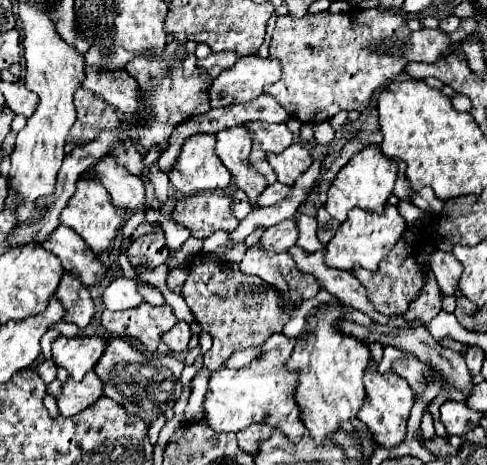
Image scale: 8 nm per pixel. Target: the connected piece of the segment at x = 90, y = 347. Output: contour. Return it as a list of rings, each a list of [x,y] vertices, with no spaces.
[[[107,335],[93,337],[59,337],[53,343],[53,361],[69,371],[75,381],[81,381],[101,359],[107,345]]]

